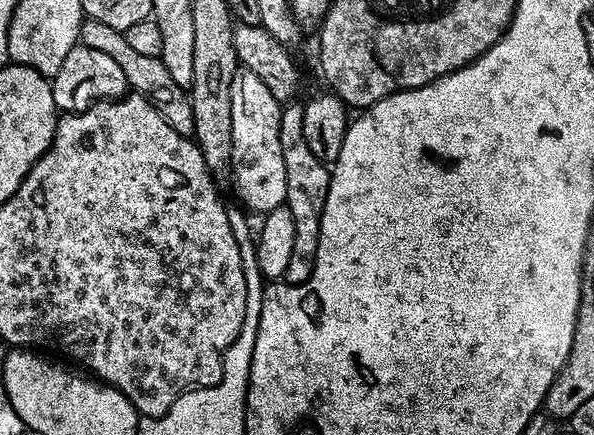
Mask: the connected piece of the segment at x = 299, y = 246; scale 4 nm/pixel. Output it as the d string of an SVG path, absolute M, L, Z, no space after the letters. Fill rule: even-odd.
M285 103L280 114L280 125L278 126L278 140L282 142L282 162L286 162L286 198L284 203L290 210L290 214L294 216L294 251L290 253L290 263L287 264L286 274L282 277L285 284L304 284L314 270L316 255L318 254L322 209L324 209L326 194L332 177L329 165L323 164L318 158L314 158L310 146L306 146L306 134L302 131L303 113L304 109L299 103L297 105Z

